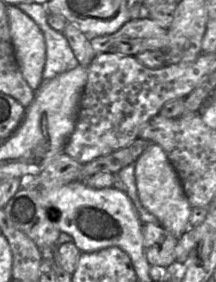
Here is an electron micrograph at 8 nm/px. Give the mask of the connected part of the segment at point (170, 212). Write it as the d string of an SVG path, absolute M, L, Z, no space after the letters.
M151 143L141 154L135 163L135 180L142 206L157 218L158 223L177 238L185 233L192 207L176 170L161 146Z

